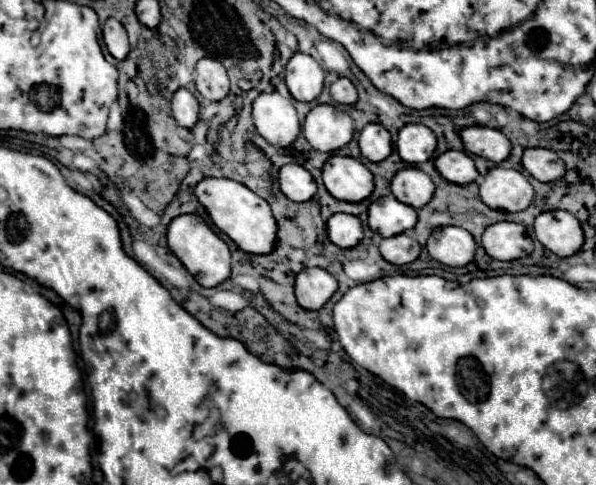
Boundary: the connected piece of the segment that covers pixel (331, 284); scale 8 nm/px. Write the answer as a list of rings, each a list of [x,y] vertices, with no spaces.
[[[306,268],[296,276],[296,300],[306,310],[320,310],[338,290],[338,280],[324,268]]]

